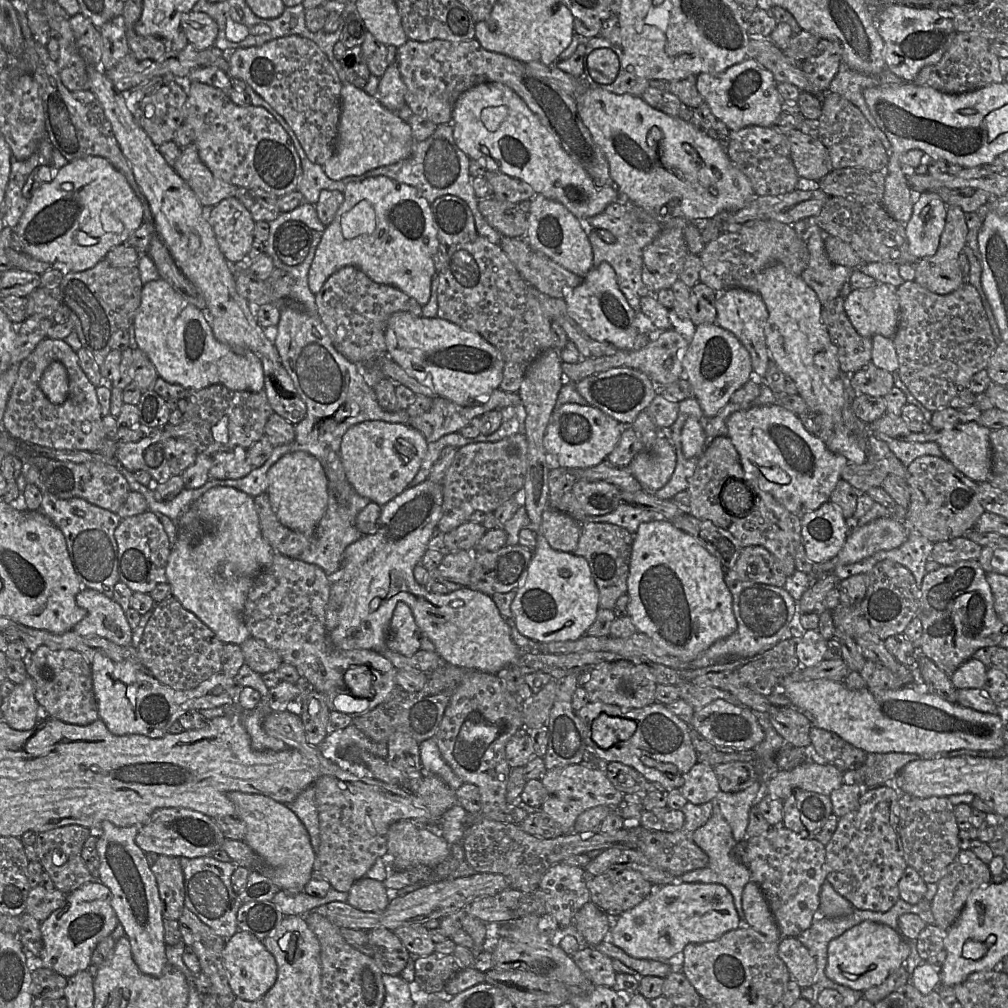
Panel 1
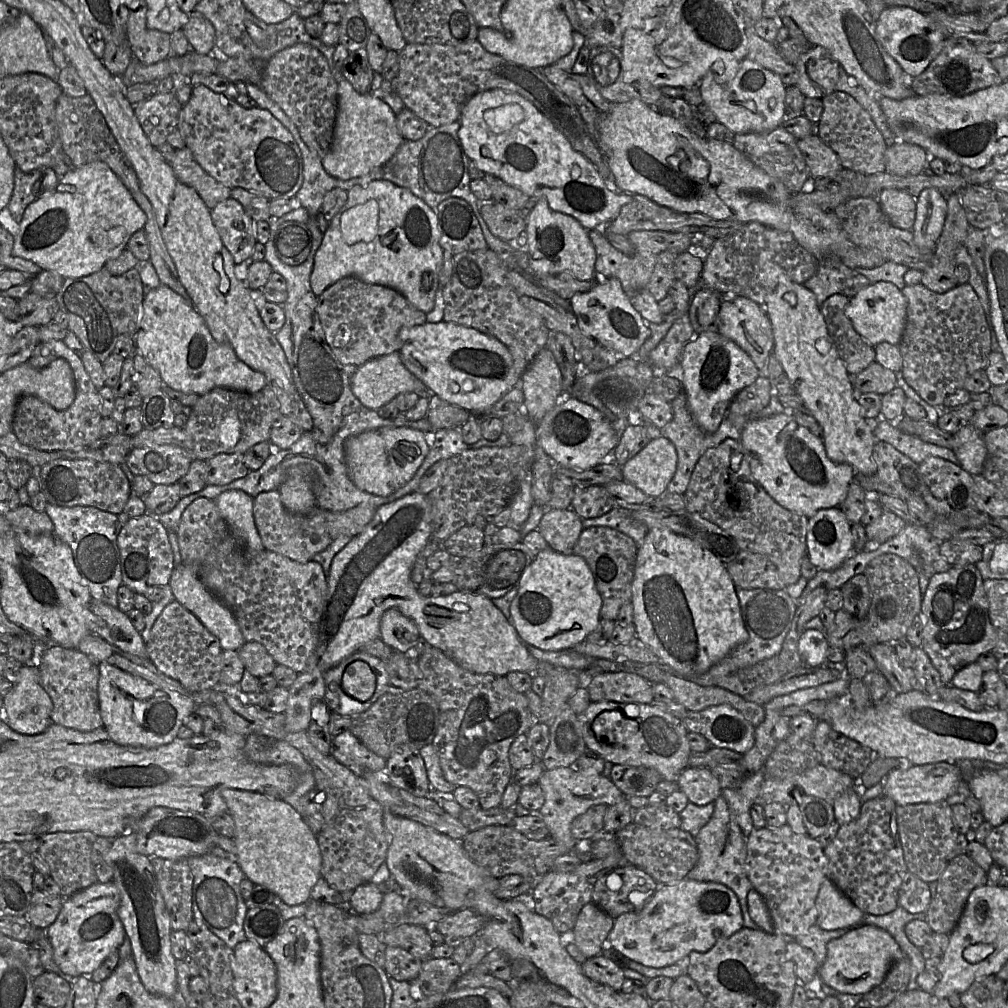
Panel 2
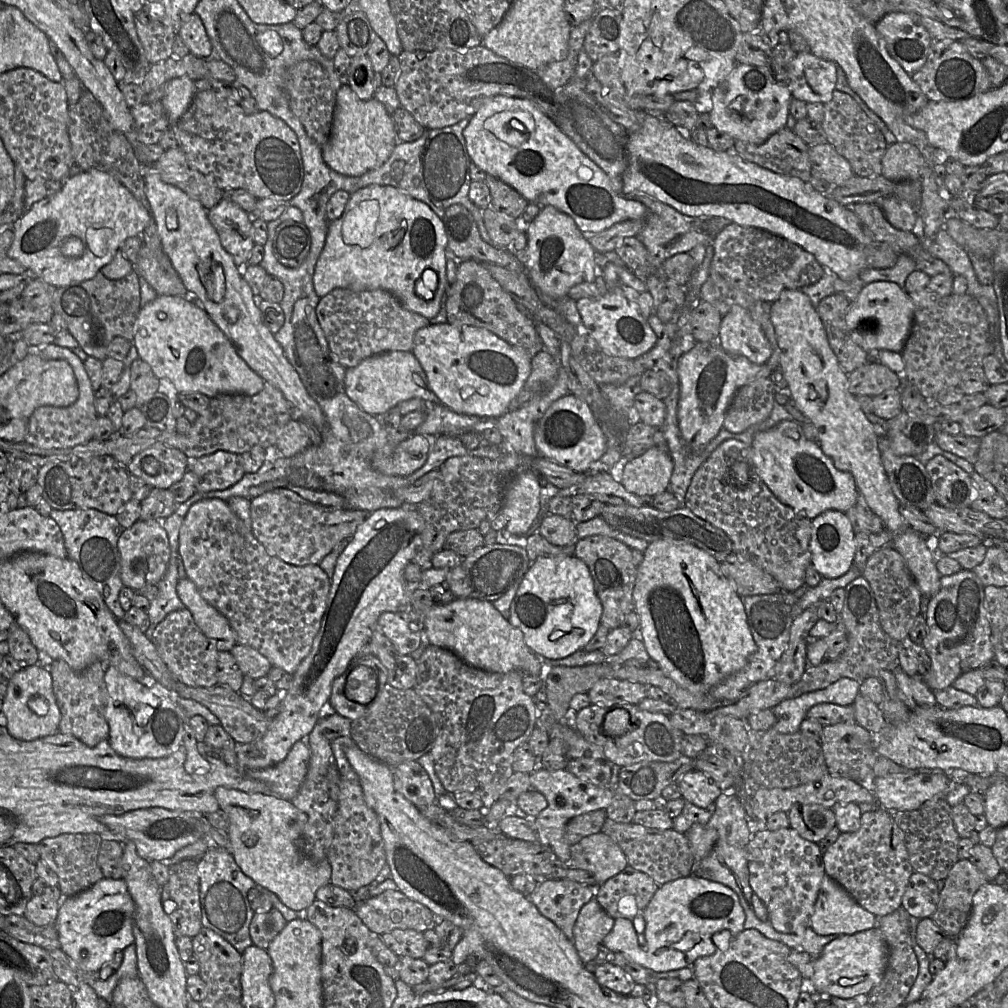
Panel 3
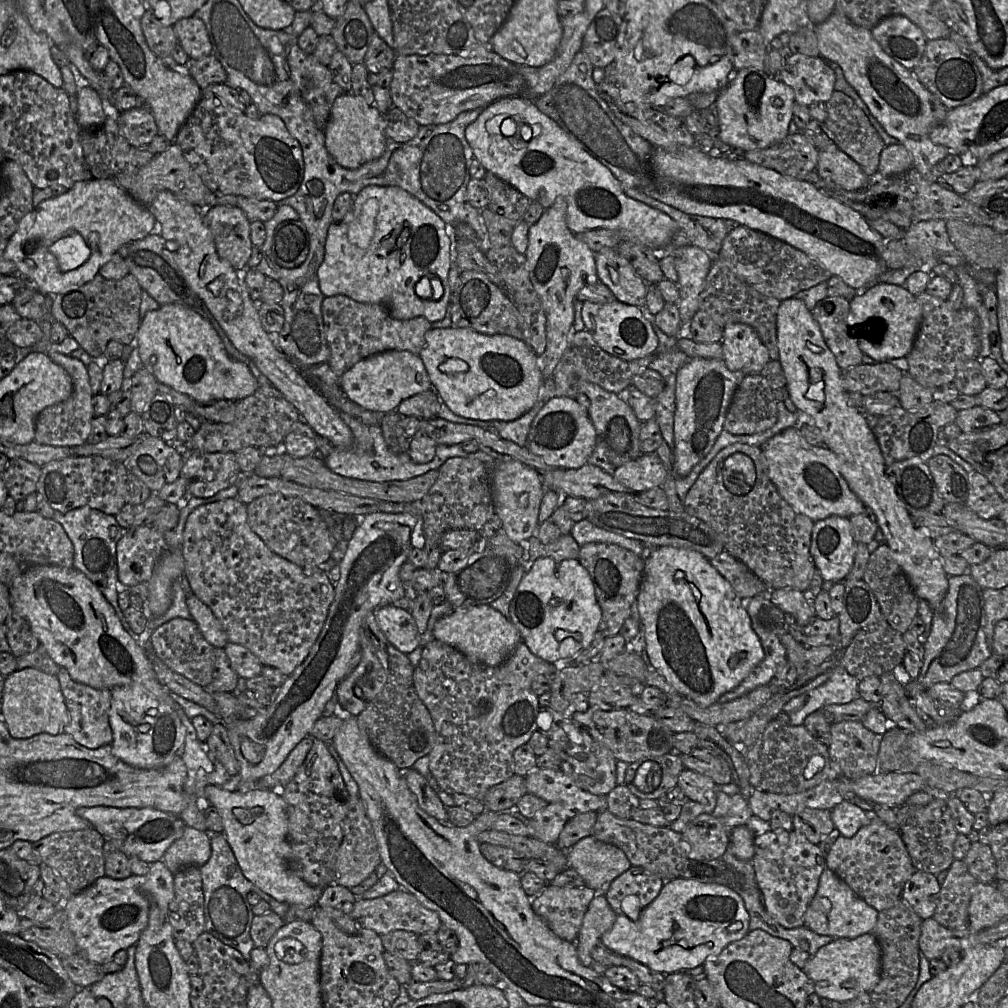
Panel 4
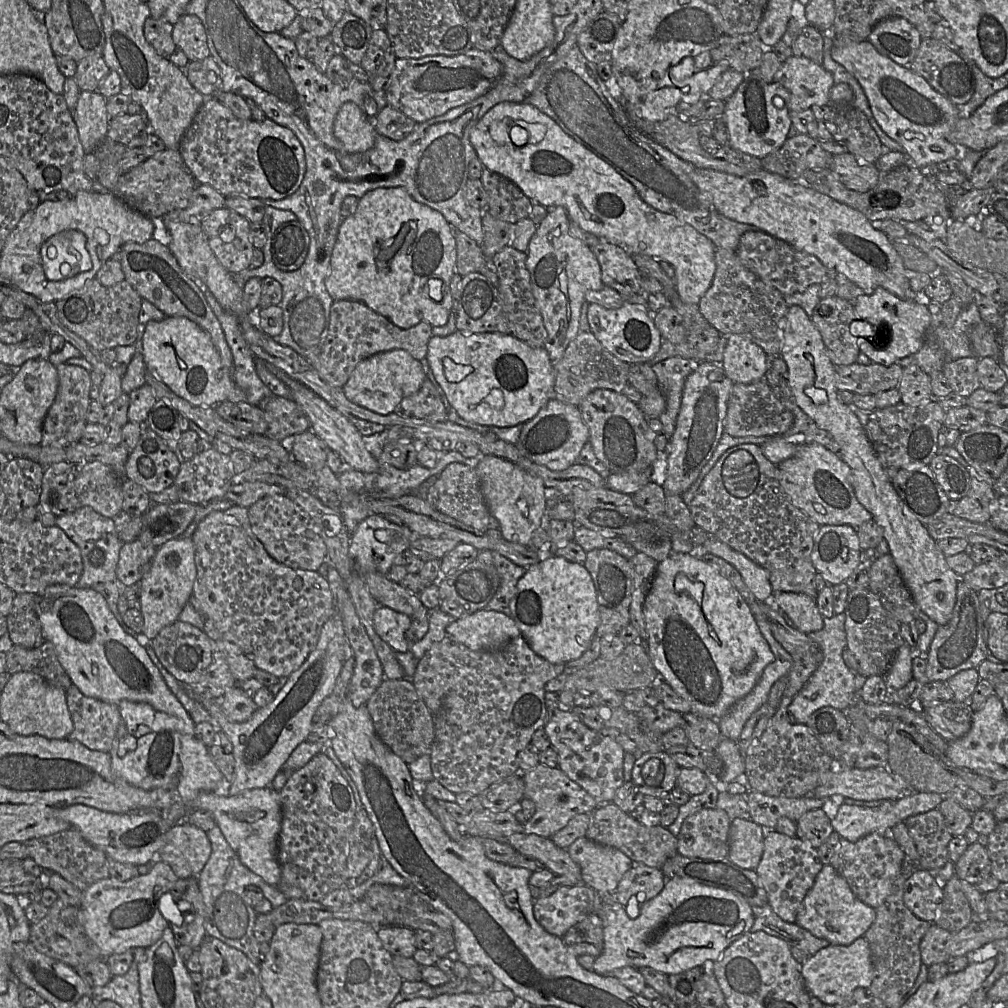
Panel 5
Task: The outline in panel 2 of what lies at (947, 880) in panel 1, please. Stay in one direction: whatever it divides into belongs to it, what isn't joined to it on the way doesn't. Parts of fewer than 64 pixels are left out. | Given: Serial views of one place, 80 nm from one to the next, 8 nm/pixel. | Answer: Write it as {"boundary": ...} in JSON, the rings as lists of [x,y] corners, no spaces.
{"boundary":[[[966,853],[956,855],[938,879],[936,895],[926,911],[926,921],[933,932],[951,934],[958,925],[971,892],[975,888],[987,885],[987,881],[987,872]]]}

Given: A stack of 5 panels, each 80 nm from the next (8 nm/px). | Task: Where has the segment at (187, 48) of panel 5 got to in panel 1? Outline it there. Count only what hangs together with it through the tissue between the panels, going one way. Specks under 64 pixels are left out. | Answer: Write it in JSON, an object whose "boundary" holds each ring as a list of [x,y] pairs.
{"boundary":[[[190,12],[181,21],[181,29],[188,41],[199,51],[215,46],[217,22],[204,12]]]}

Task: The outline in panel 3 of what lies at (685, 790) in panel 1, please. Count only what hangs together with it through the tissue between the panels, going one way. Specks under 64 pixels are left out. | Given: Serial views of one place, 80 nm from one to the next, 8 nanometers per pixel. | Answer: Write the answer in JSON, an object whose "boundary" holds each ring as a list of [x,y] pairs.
{"boundary":[[[696,769],[683,774],[677,781],[677,785],[686,802],[701,808],[715,802],[722,792],[711,777]]]}

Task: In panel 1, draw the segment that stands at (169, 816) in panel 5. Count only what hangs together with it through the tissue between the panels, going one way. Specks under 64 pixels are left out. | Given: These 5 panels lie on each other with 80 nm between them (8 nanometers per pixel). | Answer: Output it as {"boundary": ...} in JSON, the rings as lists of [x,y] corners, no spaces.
{"boundary":[[[238,791],[228,793],[236,809],[236,817],[246,825],[244,841],[259,859],[256,868],[281,890],[290,893],[304,891],[314,871],[315,851],[310,836],[298,816],[288,807],[268,796]]]}

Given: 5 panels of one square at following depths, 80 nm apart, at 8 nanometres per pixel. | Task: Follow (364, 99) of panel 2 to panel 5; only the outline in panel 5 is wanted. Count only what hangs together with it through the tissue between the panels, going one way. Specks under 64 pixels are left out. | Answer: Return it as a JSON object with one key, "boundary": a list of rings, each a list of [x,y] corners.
{"boundary":[[[346,102],[334,119],[333,133],[347,152],[362,153],[373,147],[377,131],[361,107]]]}

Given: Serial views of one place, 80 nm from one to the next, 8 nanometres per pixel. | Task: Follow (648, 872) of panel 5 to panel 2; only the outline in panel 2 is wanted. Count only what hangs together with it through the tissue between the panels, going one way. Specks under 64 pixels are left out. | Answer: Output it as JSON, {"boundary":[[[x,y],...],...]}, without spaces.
{"boundary":[[[621,865],[610,869],[593,884],[592,902],[615,919],[624,913],[640,911],[658,888],[659,884],[640,868]]]}

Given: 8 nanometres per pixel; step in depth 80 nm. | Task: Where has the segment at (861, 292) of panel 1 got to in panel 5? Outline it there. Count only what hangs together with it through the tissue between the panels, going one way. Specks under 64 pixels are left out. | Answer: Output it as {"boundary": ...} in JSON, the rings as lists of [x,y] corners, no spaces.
{"boundary":[[[882,287],[871,294],[858,296],[853,302],[855,320],[866,321],[874,327],[873,336],[858,337],[858,346],[862,353],[873,363],[889,366],[898,363],[904,357],[914,355],[925,342],[927,329],[931,322],[928,307],[913,300],[904,300]]]}

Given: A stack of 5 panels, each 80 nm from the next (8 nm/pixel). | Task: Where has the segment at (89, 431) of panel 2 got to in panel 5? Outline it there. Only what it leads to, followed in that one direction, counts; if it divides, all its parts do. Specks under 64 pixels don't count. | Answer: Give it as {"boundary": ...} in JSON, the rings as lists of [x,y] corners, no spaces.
{"boundary":[[[62,363],[57,367],[58,389],[56,398],[43,422],[43,446],[62,447],[71,443],[80,442],[84,428],[87,424],[87,411],[90,403],[90,372],[78,365]]]}

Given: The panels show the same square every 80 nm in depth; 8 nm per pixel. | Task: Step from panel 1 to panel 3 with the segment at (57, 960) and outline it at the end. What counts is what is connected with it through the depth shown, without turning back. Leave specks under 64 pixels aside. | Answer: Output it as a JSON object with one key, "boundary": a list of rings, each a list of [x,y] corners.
{"boundary":[[[102,878],[89,889],[60,902],[54,923],[61,950],[84,972],[96,973],[110,962],[117,951],[134,943],[133,920],[135,903],[126,881]]]}

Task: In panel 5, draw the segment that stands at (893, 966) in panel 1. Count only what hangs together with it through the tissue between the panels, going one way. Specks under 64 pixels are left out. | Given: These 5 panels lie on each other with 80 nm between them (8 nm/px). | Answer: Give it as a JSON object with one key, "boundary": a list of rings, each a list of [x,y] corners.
{"boundary":[[[863,936],[849,945],[830,944],[820,949],[802,964],[801,969],[810,994],[825,1005],[842,1003],[856,988],[869,988],[873,980],[871,950]]]}

